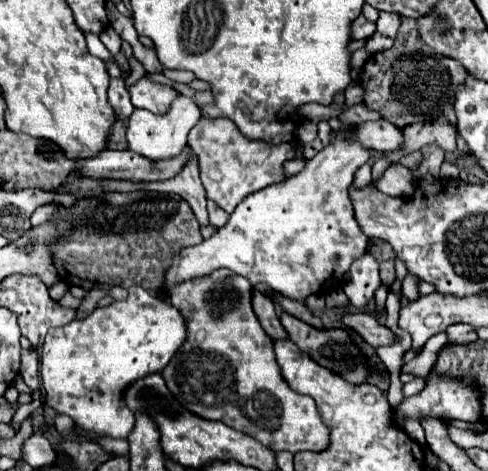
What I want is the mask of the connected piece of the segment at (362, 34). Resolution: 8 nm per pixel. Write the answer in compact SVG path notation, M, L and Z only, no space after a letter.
M362 14L352 24L352 36L354 36L354 40L366 40L374 32L376 32L376 24L370 22L370 20L366 20Z

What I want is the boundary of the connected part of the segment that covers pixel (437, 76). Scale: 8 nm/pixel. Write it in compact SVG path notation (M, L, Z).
M402 18L394 46L384 52L372 54L362 70L360 84L366 90L364 104L370 110L382 112L382 116L396 126L404 128L418 120L434 120L442 114L446 102L454 100L456 88L464 82L464 66L446 56L438 56L420 40L416 20Z

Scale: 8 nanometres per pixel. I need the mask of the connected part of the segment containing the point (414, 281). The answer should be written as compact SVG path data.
M408 272L406 278L402 280L402 294L404 294L408 300L416 300L416 296L420 296L420 294L418 294L418 282L420 282L420 278L418 278L418 276L412 276L410 272Z

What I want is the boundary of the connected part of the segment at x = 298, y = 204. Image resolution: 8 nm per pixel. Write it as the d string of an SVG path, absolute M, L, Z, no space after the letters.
M338 118L328 123L336 134L334 142L308 160L300 174L246 196L230 214L226 226L202 244L184 248L172 260L162 286L164 300L168 300L176 284L206 276L218 268L230 268L252 284L264 282L292 300L304 300L328 284L336 284L348 272L350 264L368 250L370 242L354 220L354 208L348 198L354 172L368 162L370 152L356 140L356 126L342 124Z

